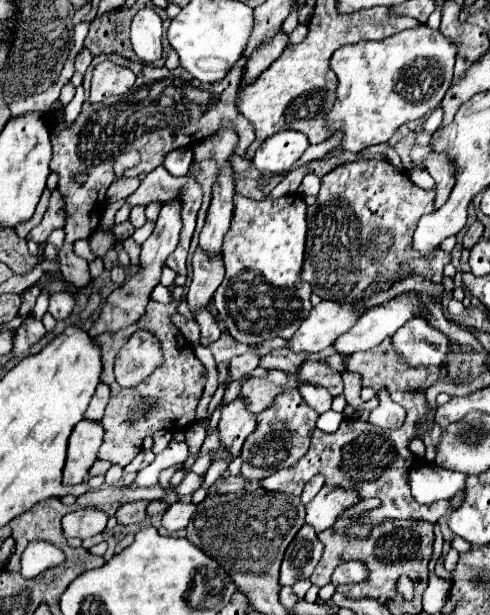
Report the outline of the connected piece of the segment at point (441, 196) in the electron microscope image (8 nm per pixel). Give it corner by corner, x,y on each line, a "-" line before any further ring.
430,150
430,154
424,158
424,168
436,180
436,208
440,208
448,200
448,196
456,184
454,164
448,160
446,152

